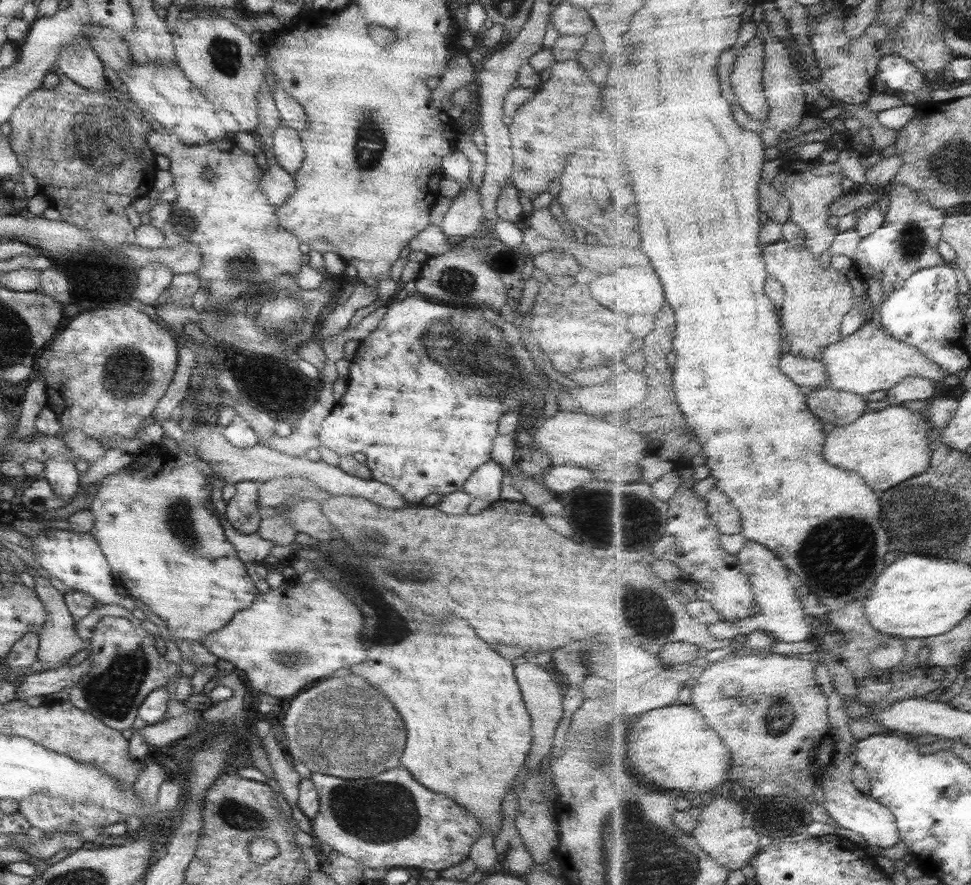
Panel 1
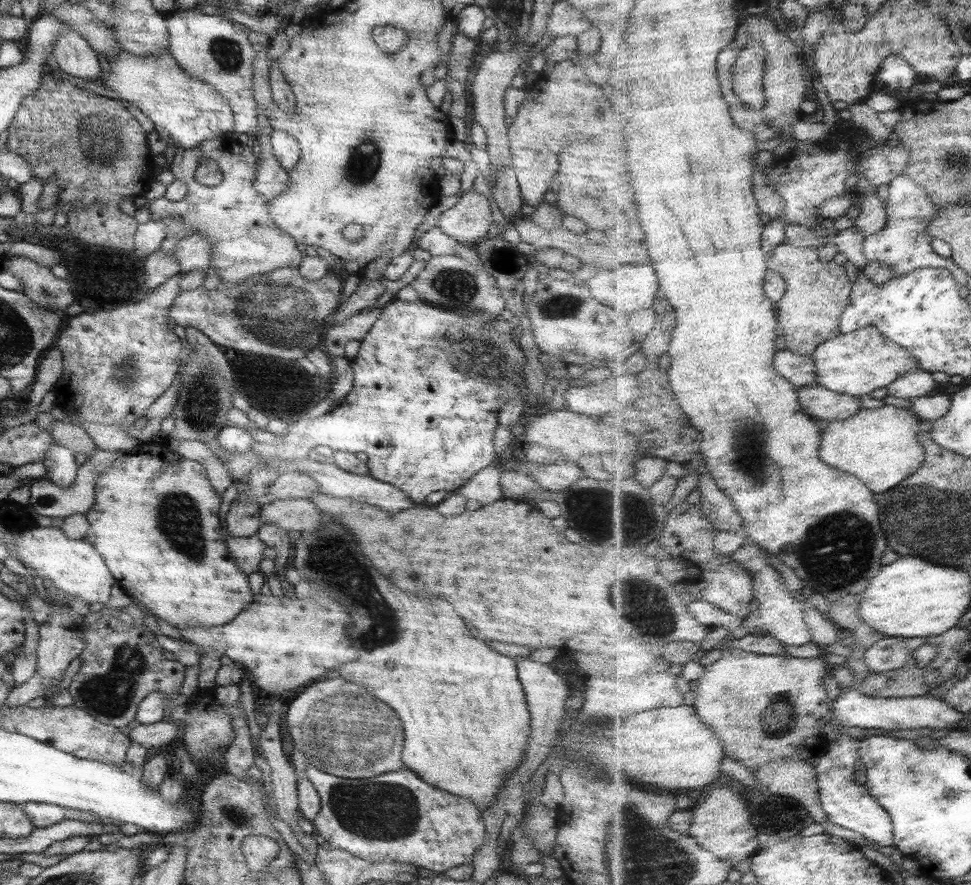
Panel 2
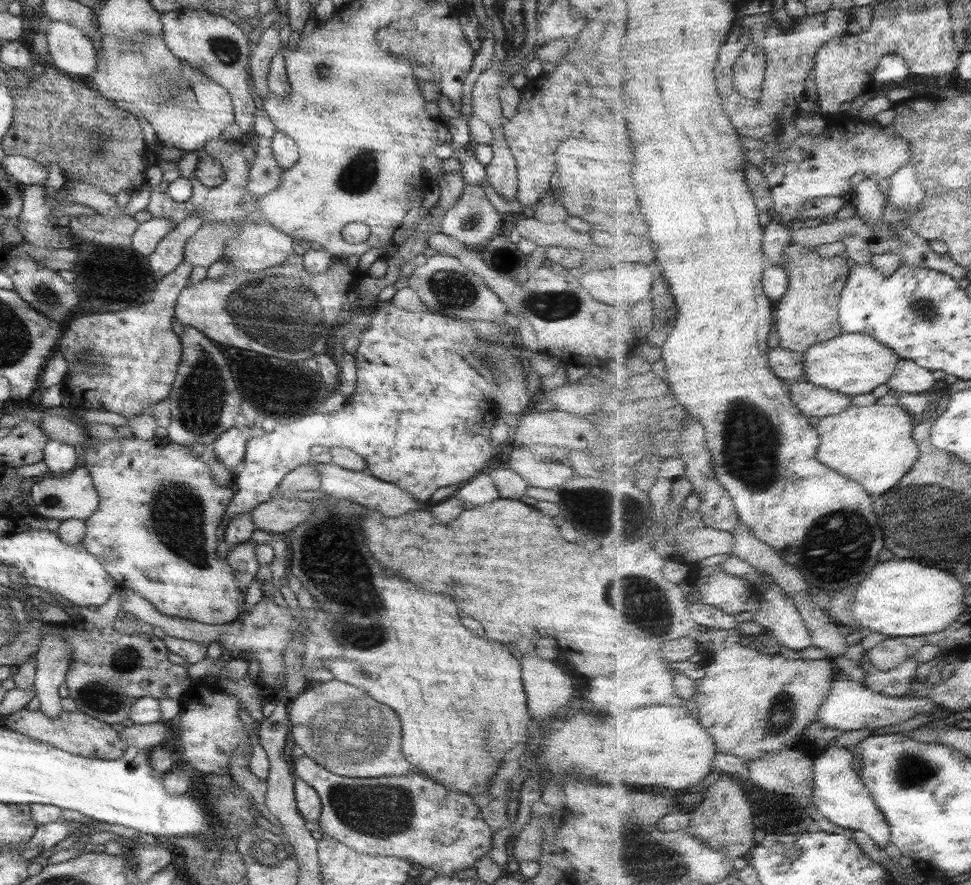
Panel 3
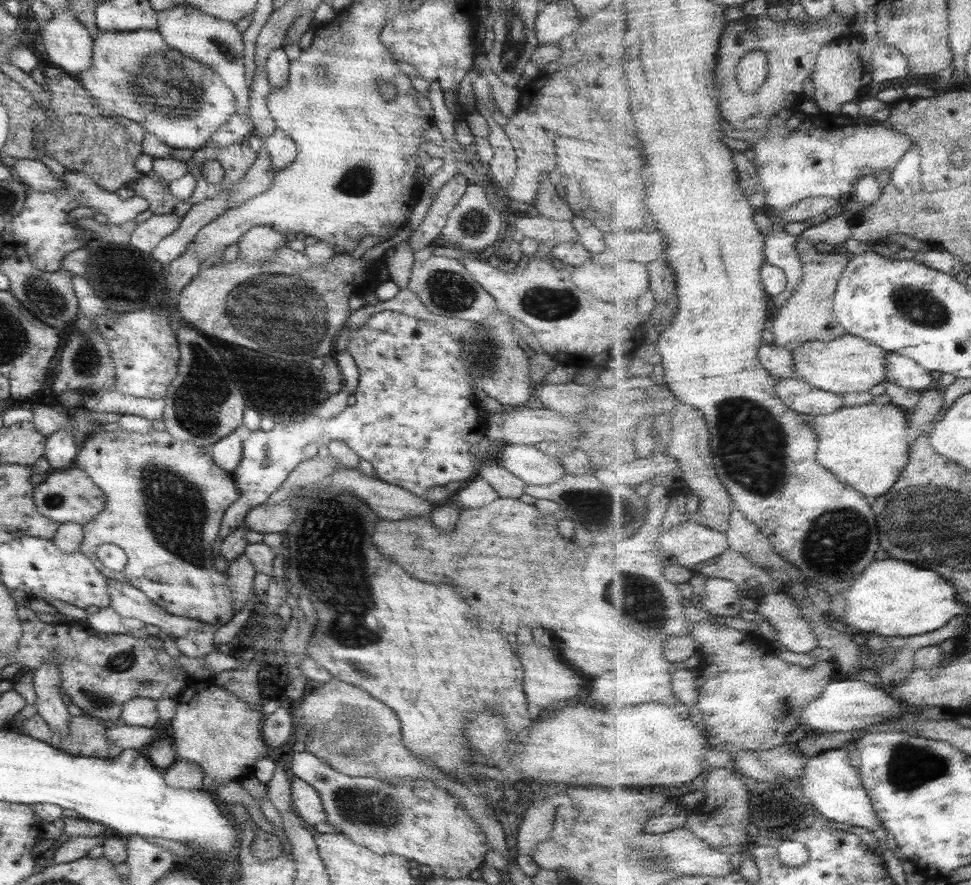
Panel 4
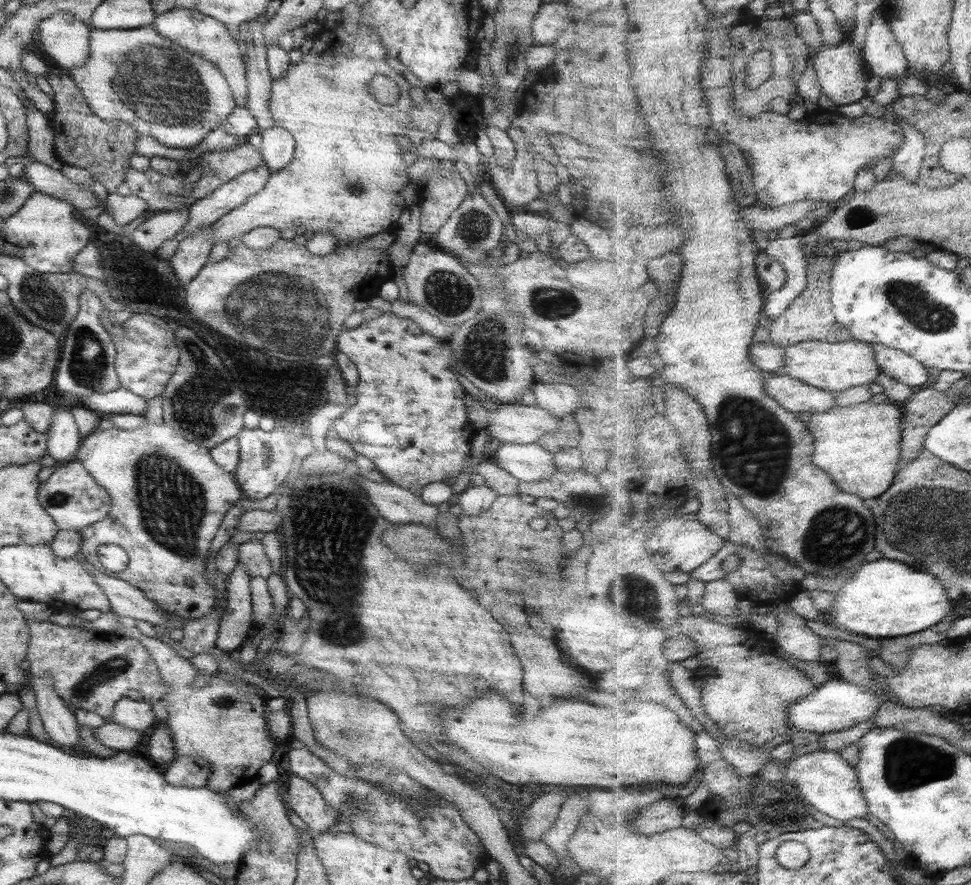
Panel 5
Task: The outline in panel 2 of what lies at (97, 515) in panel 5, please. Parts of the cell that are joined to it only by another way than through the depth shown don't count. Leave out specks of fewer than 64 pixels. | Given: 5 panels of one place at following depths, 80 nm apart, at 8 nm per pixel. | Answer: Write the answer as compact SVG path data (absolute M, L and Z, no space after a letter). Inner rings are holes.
M97 449L86 459L83 465L77 468L75 479L73 479L73 483L69 484L69 487L57 487L44 478L38 479L37 482L33 482L29 486L29 504L27 506L31 507L36 514L49 518L65 518L75 514L87 514L89 508L93 506L93 498L95 498L93 491L97 475L107 471L113 465L115 457L117 454Z

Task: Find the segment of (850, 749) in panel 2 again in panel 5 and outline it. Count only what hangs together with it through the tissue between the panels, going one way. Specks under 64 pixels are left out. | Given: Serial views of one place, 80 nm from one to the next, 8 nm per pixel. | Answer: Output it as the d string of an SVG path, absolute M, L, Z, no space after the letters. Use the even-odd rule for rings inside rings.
M820 749L804 755L800 754L784 770L795 786L803 788L803 796L809 798L815 810L819 812L825 812L837 820L865 818L871 813L868 800L861 788L858 770L841 753Z

